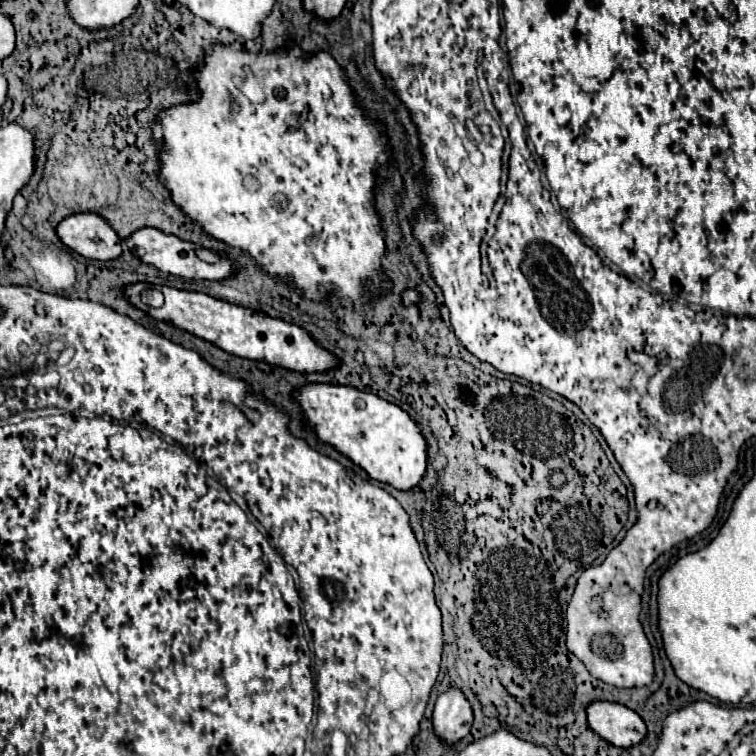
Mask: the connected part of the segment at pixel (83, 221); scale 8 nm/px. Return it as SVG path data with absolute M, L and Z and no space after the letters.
M76 213L56 227L60 241L86 259L108 261L122 253L122 241L114 229L96 213Z

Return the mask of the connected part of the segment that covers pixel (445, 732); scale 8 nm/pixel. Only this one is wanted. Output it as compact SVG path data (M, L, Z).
M450 689L438 697L432 723L436 737L448 747L470 733L472 707L460 689Z

